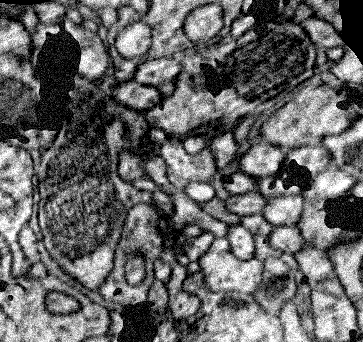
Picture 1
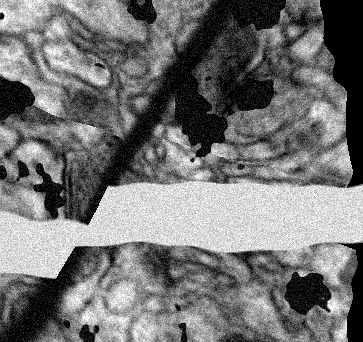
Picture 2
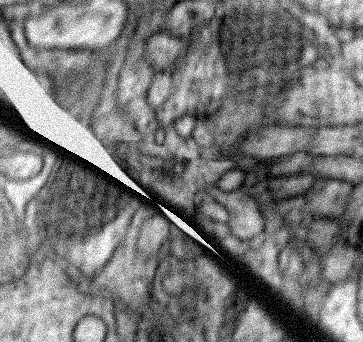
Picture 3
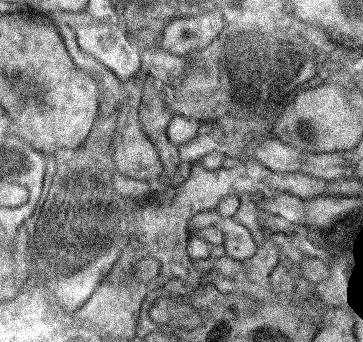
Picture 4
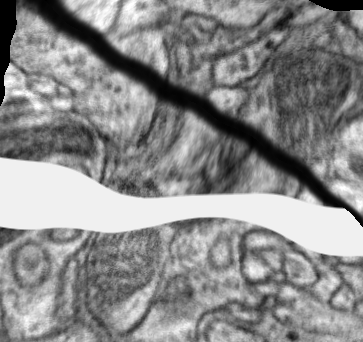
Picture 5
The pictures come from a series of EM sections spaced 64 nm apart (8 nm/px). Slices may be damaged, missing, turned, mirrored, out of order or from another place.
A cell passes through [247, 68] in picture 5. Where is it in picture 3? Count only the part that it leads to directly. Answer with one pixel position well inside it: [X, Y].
[184, 18]

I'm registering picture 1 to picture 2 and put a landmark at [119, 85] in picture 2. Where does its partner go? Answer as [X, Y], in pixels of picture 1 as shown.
[113, 71]

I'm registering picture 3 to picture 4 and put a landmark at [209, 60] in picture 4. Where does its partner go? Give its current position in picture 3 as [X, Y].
[208, 43]

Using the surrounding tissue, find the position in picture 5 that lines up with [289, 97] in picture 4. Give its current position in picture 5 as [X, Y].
[335, 131]

